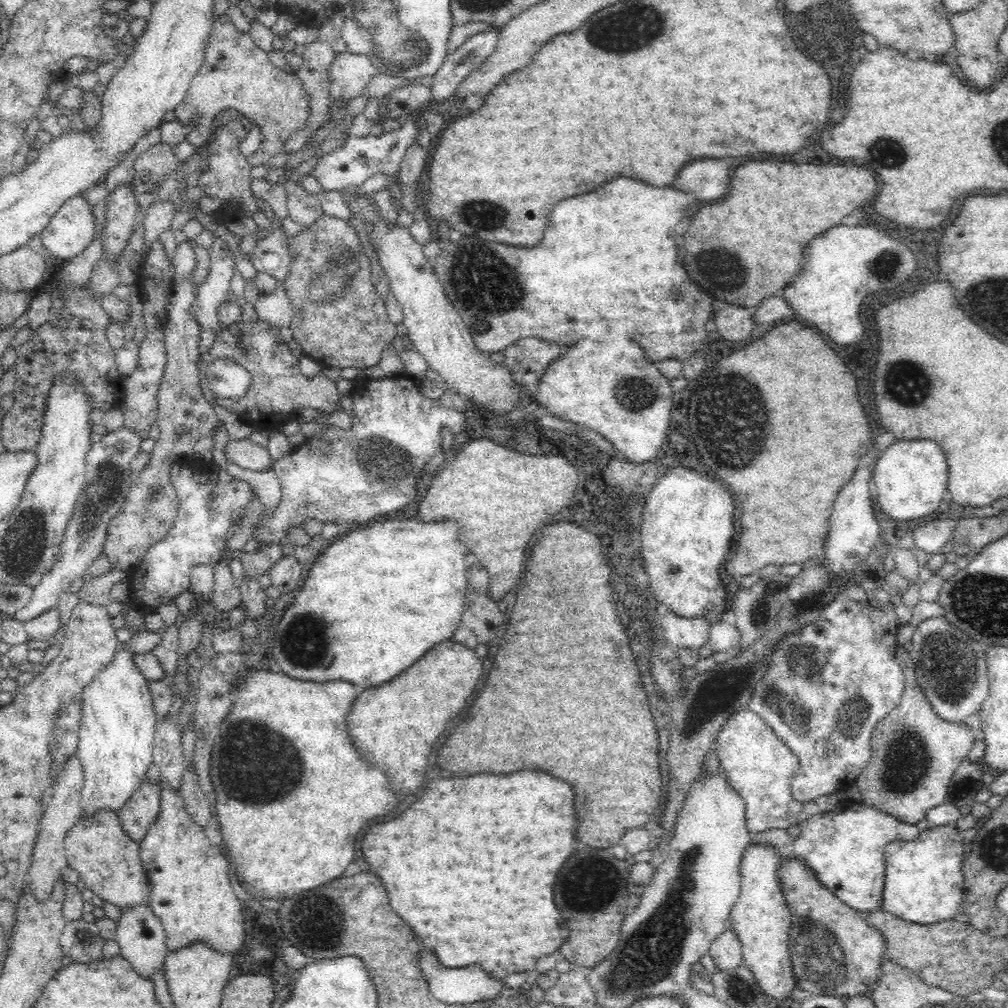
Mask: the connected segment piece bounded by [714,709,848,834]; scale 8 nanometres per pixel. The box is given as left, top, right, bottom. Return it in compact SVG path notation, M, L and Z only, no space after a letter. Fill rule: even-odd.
M750 709L740 710L732 714L726 724L720 728L721 732L717 735L717 741L714 746L715 755L718 762L727 775L727 780L738 795L746 804L746 826L752 834L772 830L773 828L790 828L792 824L799 824L814 814L820 812L829 812L846 803L847 796L845 791L832 792L828 798L824 798L824 804L804 804L793 800L790 790L791 780L800 769L799 759L786 747L785 743L776 736L764 720Z

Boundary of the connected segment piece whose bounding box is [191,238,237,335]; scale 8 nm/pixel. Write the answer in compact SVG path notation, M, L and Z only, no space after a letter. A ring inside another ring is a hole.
M214 238L209 248L210 269L208 278L196 287L196 300L192 304L191 313L194 314L200 329L216 331L220 334L224 327L218 323L217 312L225 301L232 300L230 281L236 258L228 249L228 245L221 238Z

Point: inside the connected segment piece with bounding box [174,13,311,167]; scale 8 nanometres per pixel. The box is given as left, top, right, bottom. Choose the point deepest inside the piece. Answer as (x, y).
(235, 73)

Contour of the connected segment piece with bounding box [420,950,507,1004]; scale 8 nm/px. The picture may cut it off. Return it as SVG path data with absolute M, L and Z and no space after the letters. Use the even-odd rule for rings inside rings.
M422 950L420 952L420 968L424 972L424 978L428 980L429 991L434 998L446 1004L466 1004L472 1002L484 1002L484 1000L494 1000L500 996L500 992L504 992L504 985L502 979L494 978L488 975L488 972L480 968L478 964L462 968L444 968L440 966L440 962L436 960L434 952L430 950Z

